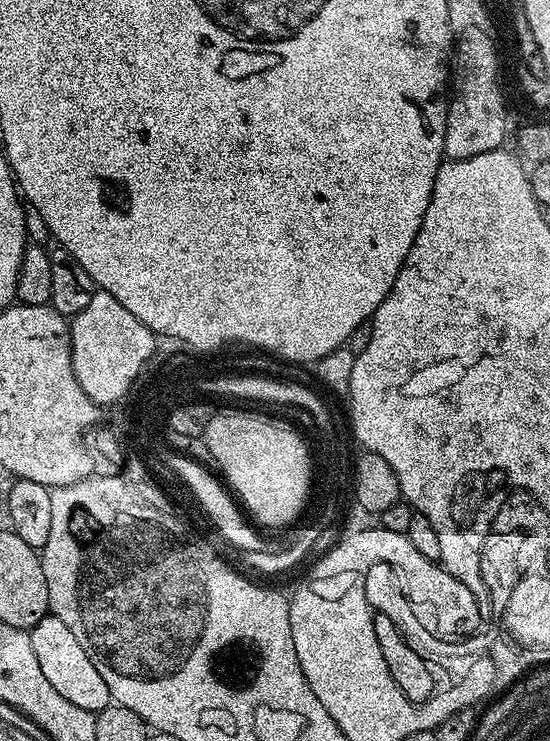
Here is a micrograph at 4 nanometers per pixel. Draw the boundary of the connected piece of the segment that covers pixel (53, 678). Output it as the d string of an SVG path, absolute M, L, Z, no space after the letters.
M51 614L43 616L30 629L30 635L34 658L38 658L38 666L42 666L42 675L50 682L50 686L54 686L54 690L58 690L58 694L62 694L62 698L74 702L74 706L82 706L82 710L95 713L113 703L106 682L102 682L102 674L98 674L94 662L90 662L90 654L82 650L78 638L74 638L74 633L68 629L66 622L62 622L62 618Z

